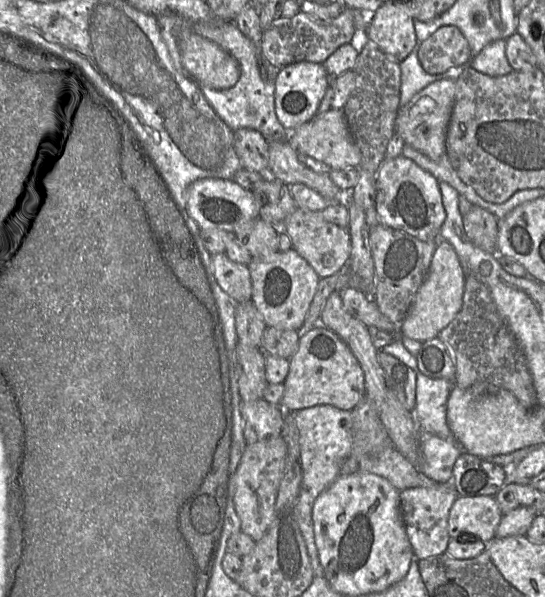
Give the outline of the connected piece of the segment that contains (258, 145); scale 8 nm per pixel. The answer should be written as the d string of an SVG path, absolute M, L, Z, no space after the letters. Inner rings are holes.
M242 128L234 131L234 149L243 168L268 173L269 142L256 130Z

